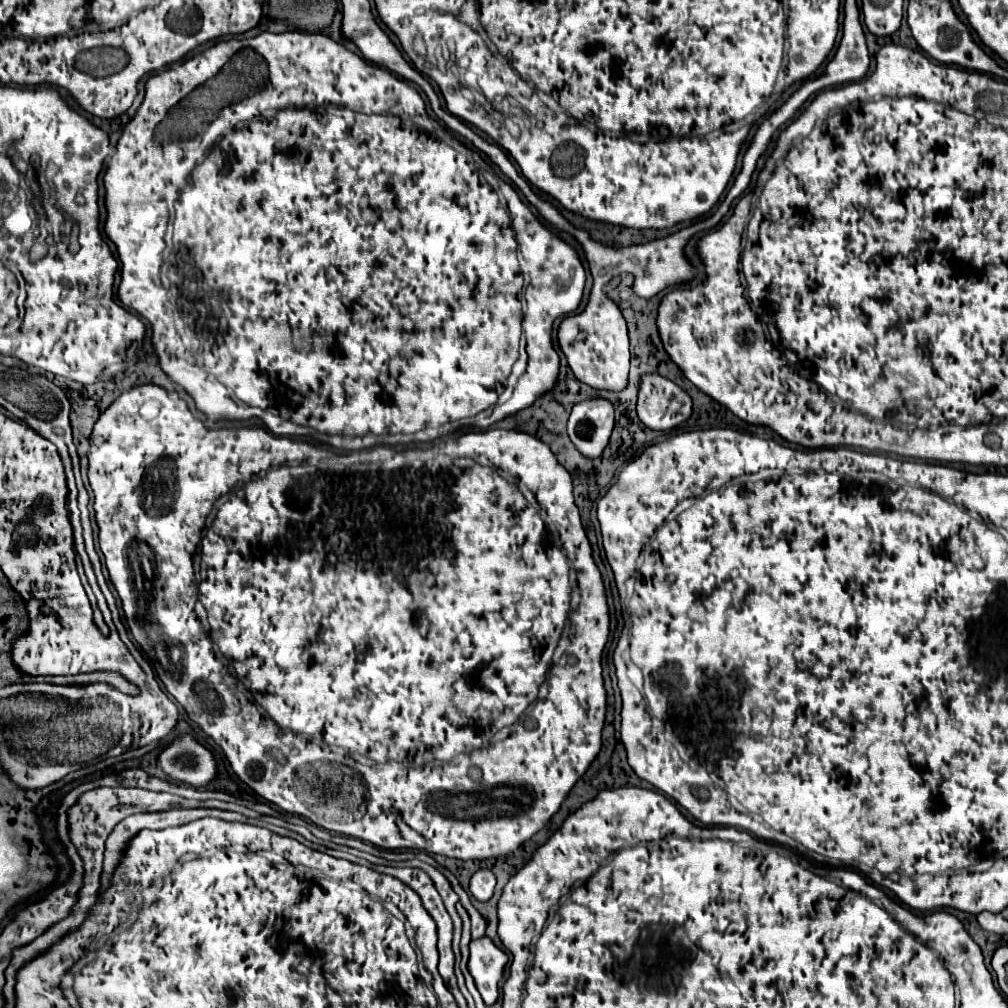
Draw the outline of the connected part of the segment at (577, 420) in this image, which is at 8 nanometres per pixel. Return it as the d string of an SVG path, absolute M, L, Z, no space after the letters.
M604 398L578 402L568 420L568 436L586 458L598 458L608 446L614 426L612 404Z

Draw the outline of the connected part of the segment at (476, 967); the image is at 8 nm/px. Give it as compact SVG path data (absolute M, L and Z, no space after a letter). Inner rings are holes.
M488 936L470 942L468 968L486 1006L492 1006L498 1000L498 982L502 980L506 962L506 952L500 950Z

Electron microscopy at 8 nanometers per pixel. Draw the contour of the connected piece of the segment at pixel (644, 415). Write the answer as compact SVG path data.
M646 374L638 392L638 418L650 430L672 430L692 414L690 396L660 374Z

